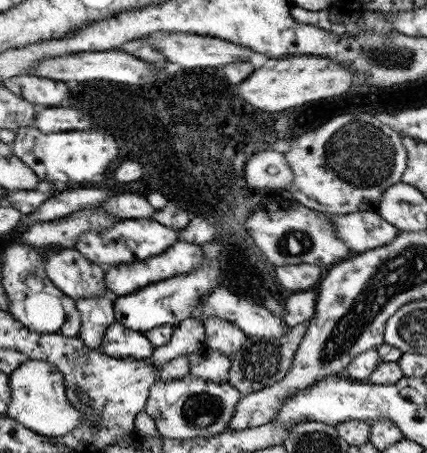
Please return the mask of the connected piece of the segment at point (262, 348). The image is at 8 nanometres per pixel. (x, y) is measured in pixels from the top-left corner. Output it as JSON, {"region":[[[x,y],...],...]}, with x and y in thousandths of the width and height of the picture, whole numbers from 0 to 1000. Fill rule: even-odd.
{"region":[[[724,706],[679,724],[672,746],[621,746],[609,742],[576,744],[560,773],[550,775],[541,795],[534,843],[553,852],[564,870],[576,872],[653,843],[681,812],[686,786],[714,740]]]}

